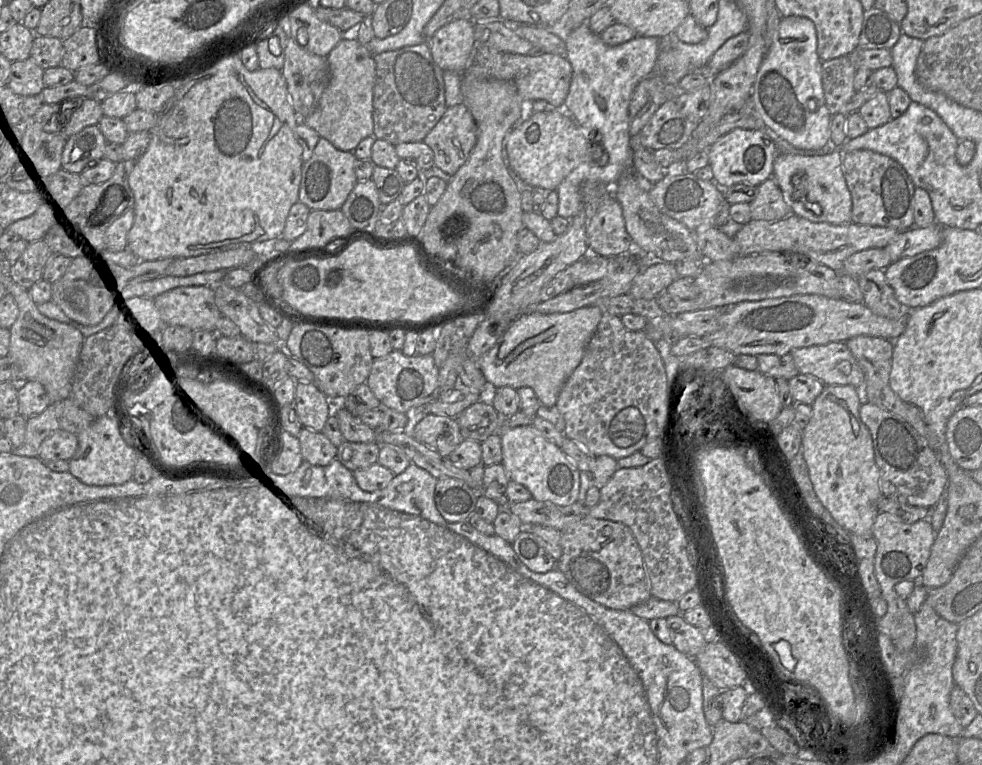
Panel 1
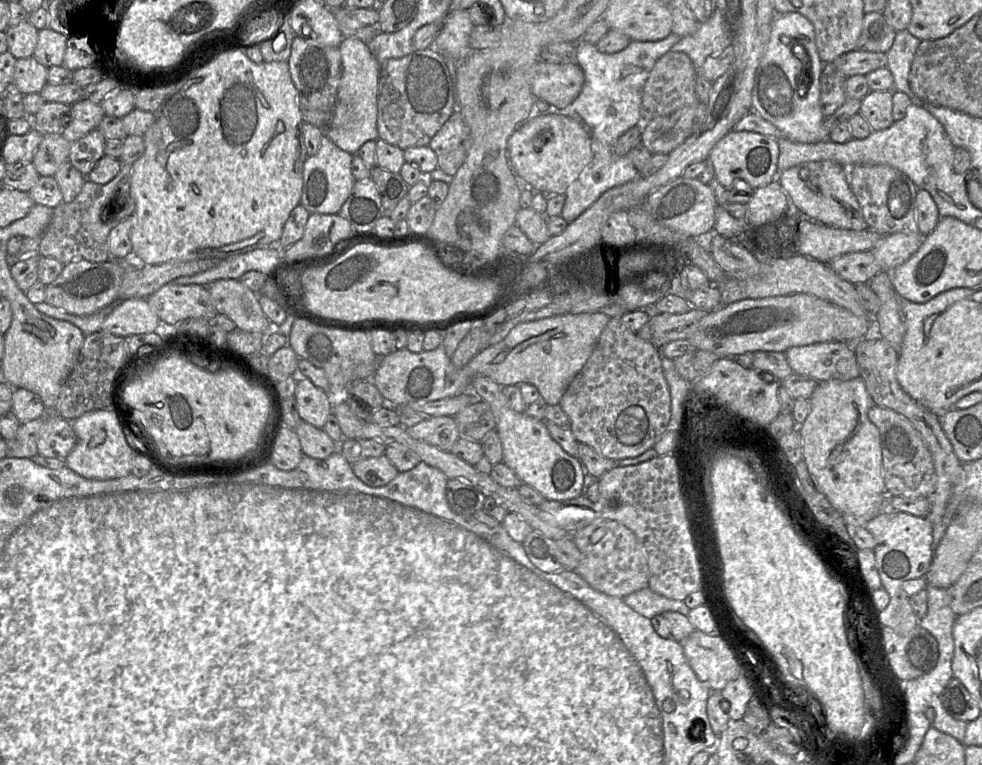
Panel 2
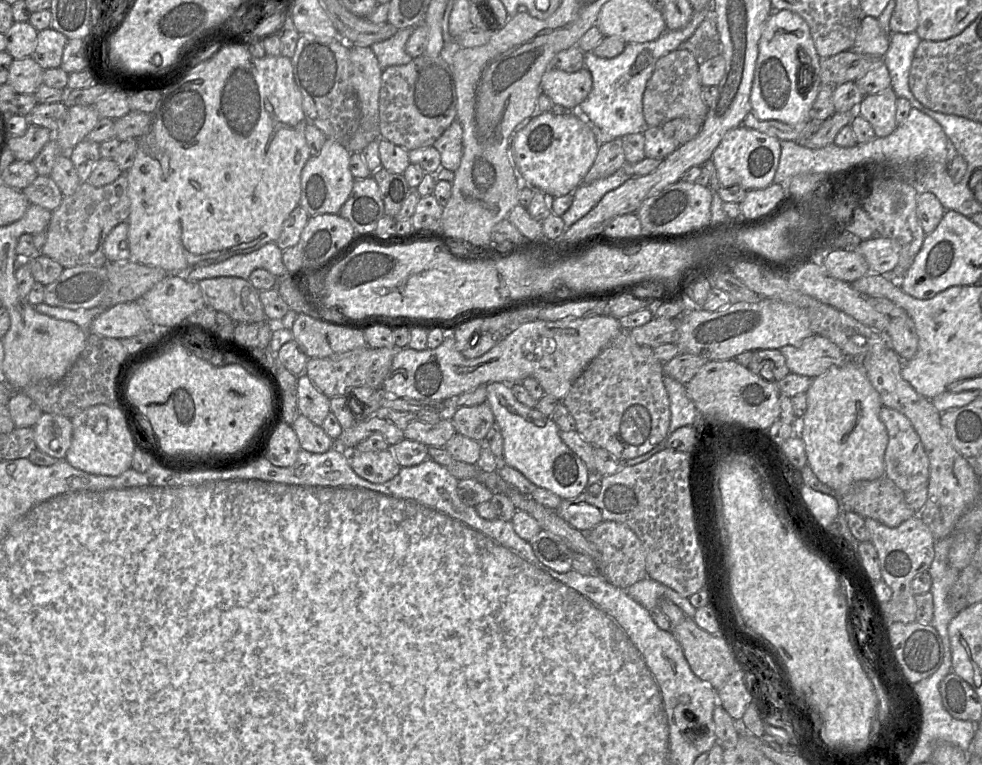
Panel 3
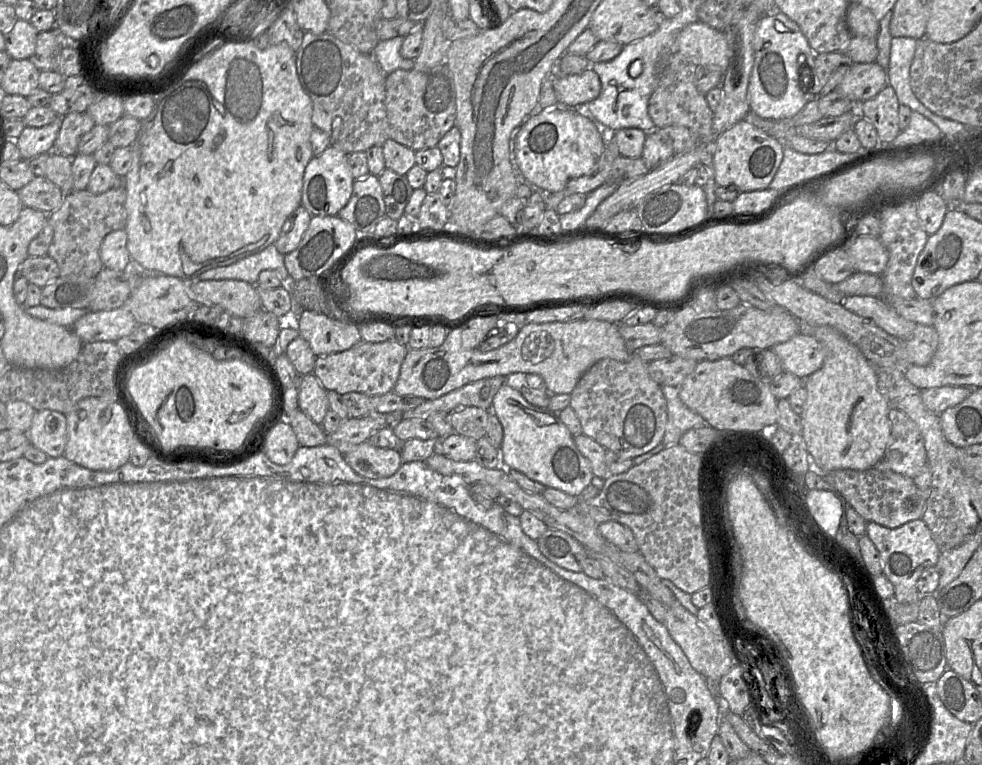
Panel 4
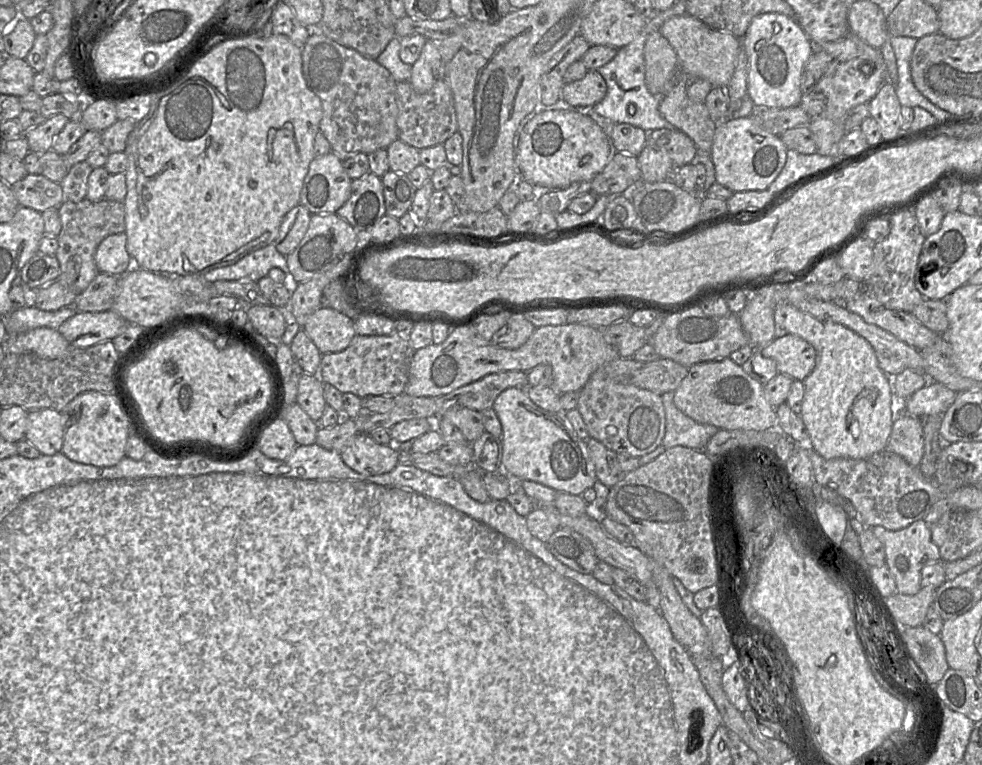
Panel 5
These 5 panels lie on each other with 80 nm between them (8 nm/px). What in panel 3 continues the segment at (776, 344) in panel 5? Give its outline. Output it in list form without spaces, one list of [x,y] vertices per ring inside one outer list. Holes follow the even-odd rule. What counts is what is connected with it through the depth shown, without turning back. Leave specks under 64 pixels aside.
[[[812,334],[810,337],[807,337],[800,345],[786,345],[779,350],[785,357],[790,373],[806,376],[810,379],[822,375],[831,366],[841,366],[849,360],[854,360],[848,357],[835,343],[818,334]]]

